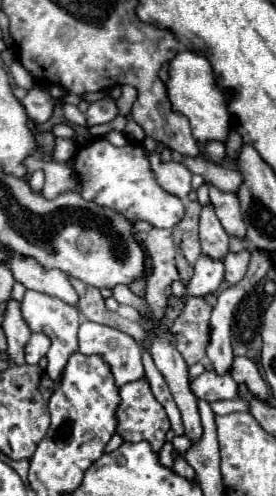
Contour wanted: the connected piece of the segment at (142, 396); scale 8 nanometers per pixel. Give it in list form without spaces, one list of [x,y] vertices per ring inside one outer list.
[[[141,378],[141,380],[135,380],[135,382],[129,382],[129,384],[121,386],[119,396],[121,396],[121,404],[117,406],[117,428],[115,428],[115,432],[125,442],[141,442],[141,440],[145,440],[159,454],[165,440],[167,440],[165,436],[167,436],[167,430],[171,428],[171,424],[169,424],[169,418],[165,414],[165,408],[153,396],[147,378]]]

